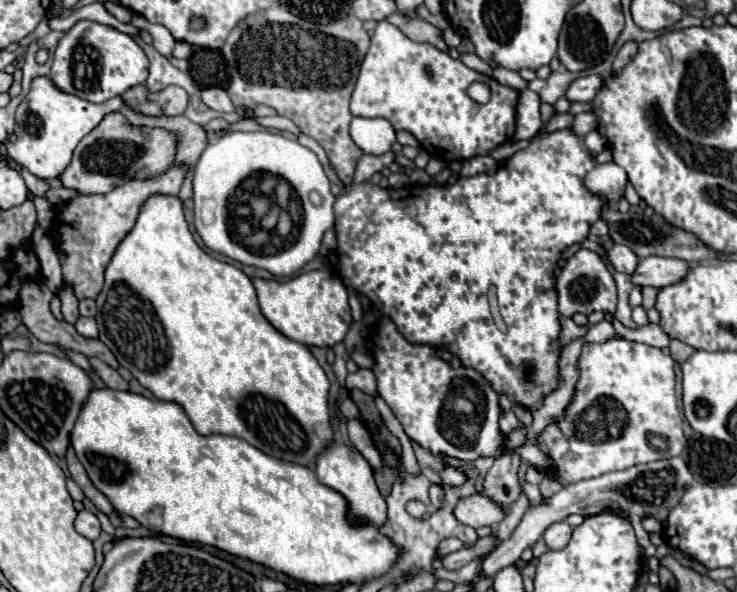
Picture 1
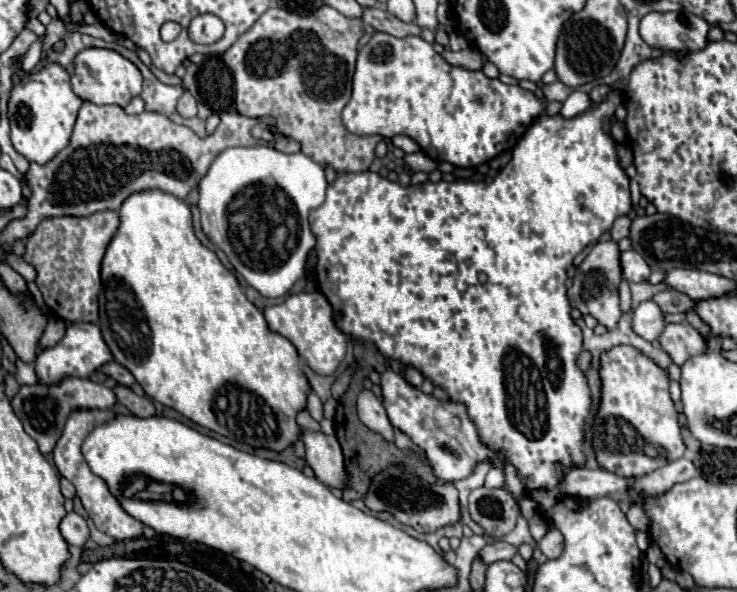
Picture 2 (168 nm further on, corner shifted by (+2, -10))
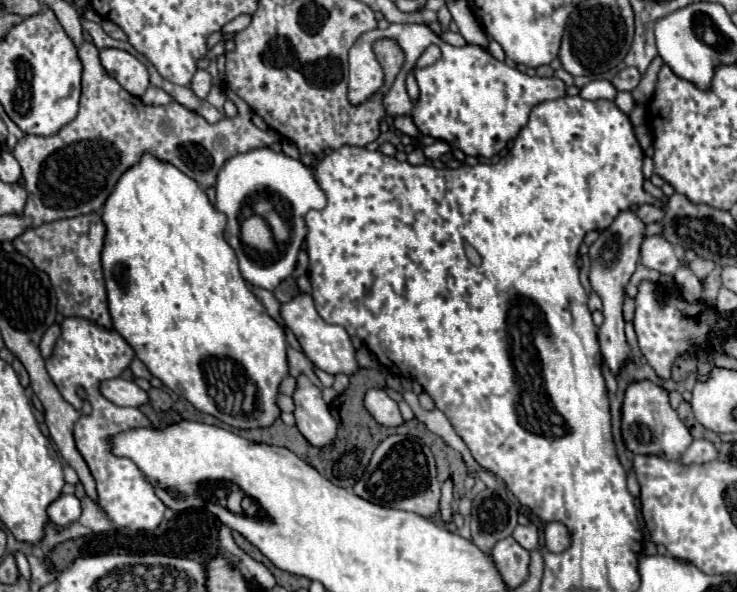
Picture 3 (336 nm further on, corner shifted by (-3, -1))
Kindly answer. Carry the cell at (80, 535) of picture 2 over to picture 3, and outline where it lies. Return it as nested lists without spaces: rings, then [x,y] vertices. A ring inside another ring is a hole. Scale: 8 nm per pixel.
[[[60,493],[56,501],[52,501],[48,505],[48,519],[60,527],[64,525],[70,525],[74,521],[78,521],[80,517],[80,501],[76,499],[76,495],[66,495],[66,493]]]

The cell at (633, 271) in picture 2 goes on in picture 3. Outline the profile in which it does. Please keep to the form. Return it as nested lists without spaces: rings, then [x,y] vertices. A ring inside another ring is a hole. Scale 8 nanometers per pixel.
[[[652,235],[646,237],[642,243],[642,263],[650,269],[660,271],[662,275],[674,277],[674,273],[680,267],[680,261],[674,253],[674,245],[670,241],[666,241],[662,235]]]

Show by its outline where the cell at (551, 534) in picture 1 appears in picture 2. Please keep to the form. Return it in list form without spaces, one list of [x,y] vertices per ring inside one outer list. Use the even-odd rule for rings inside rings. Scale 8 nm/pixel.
[[[551,528],[543,540],[539,542],[539,550],[549,558],[549,560],[555,560],[561,556],[563,552],[563,534],[557,530],[557,528]]]

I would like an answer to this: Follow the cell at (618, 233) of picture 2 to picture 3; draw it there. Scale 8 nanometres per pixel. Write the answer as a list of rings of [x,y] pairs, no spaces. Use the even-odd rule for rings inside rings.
[[[642,205],[642,207],[638,207],[636,213],[640,215],[640,219],[644,223],[658,223],[664,219],[664,211],[660,207],[654,207],[654,205]]]

